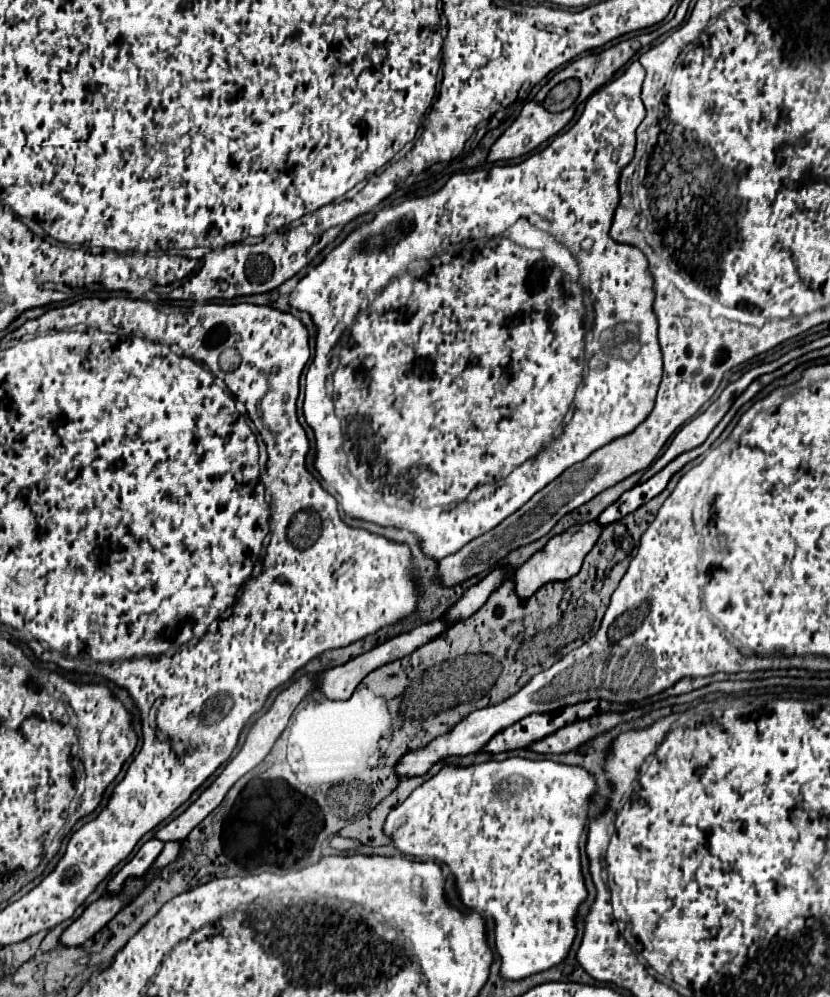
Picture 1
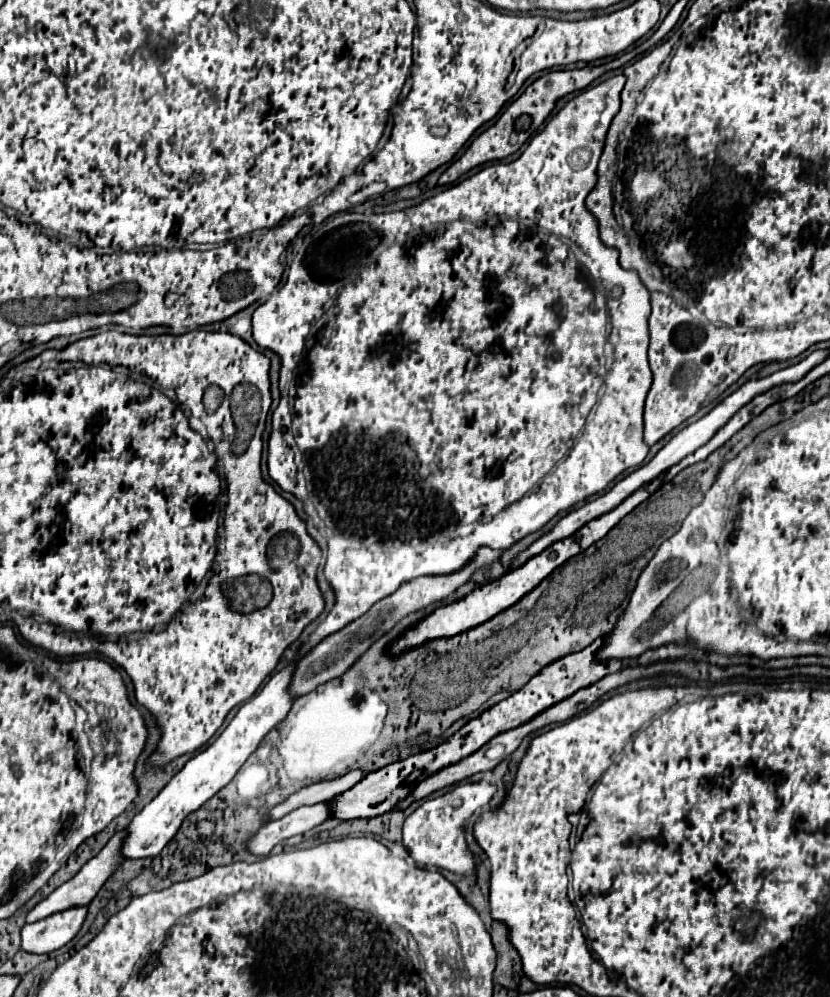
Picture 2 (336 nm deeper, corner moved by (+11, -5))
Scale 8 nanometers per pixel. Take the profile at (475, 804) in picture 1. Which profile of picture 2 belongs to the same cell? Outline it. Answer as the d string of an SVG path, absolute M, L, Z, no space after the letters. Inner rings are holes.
M481 780L481 782L461 784L443 796L437 796L433 800L425 800L415 812L411 812L405 818L405 824L403 824L403 846L407 848L409 856L419 866L431 864L431 866L445 868L453 874L467 878L475 886L475 882L477 882L477 856L473 854L473 850L465 842L465 822L475 812L483 812L489 806L489 802L493 800L495 792L497 792L495 784Z

